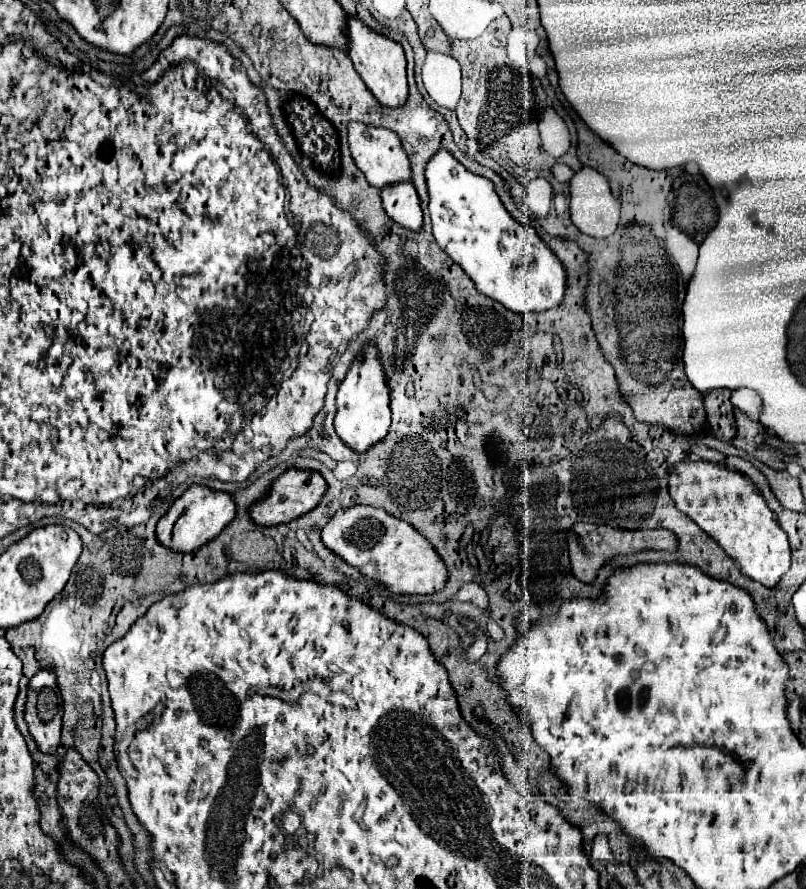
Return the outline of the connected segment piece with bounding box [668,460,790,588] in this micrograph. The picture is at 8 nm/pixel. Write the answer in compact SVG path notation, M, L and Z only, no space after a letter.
M682 460L670 468L670 496L680 512L694 520L710 538L714 538L728 558L738 562L742 574L774 588L790 568L790 544L786 532L766 506L760 490L750 478L722 464L706 460Z

